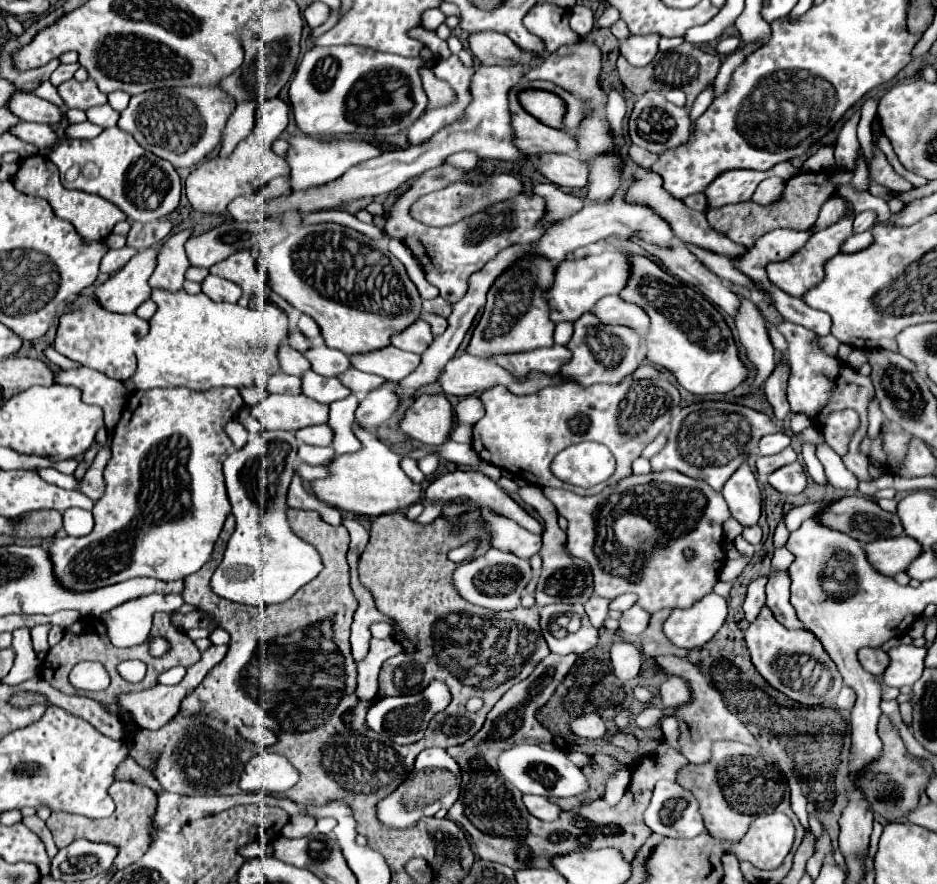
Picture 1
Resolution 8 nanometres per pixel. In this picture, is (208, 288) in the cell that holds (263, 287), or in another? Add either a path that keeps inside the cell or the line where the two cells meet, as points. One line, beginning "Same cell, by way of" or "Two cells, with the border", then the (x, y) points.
Two cells, with the border (210, 274), (218, 275), (219, 277), (228, 279), (229, 281), (234, 281), (243, 290), (243, 293)

